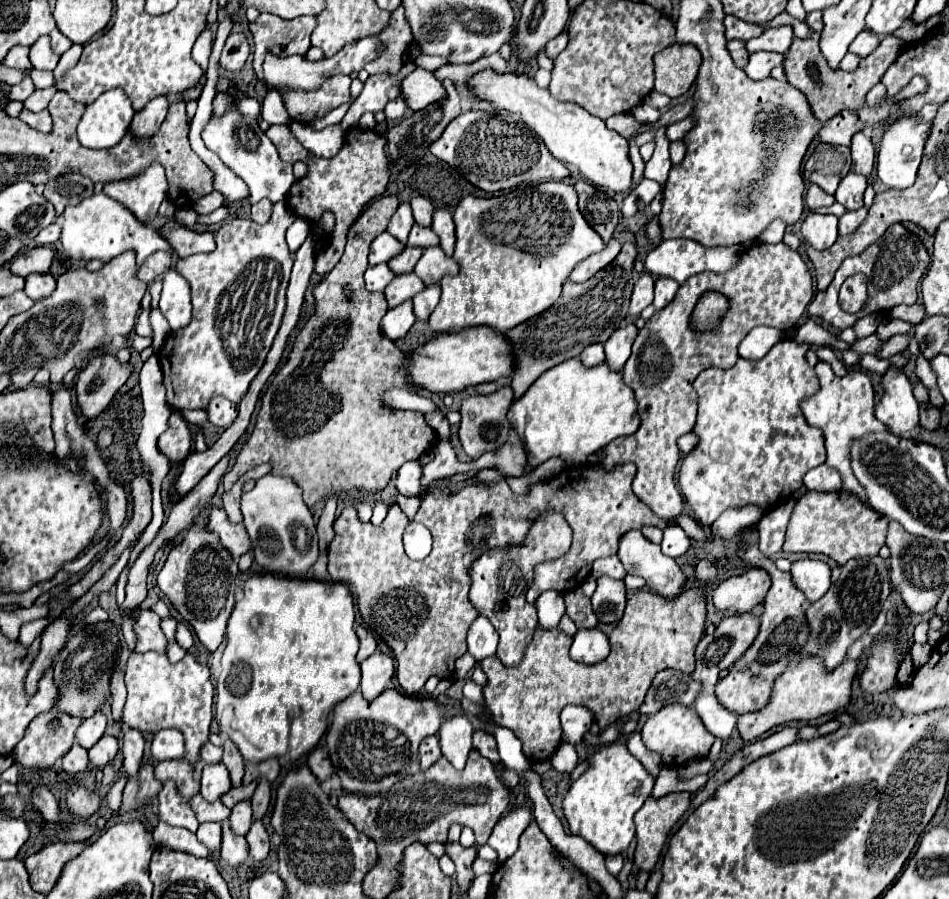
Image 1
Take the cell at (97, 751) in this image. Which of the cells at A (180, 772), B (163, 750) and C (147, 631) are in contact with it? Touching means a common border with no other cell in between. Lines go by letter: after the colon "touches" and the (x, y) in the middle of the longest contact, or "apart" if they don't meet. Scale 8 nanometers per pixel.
A: apart
B: apart
C: apart

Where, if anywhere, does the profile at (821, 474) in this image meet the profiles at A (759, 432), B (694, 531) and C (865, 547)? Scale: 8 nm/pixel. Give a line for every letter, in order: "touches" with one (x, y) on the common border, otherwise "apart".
A: touches (808, 471)
B: apart
C: touches (825, 491)

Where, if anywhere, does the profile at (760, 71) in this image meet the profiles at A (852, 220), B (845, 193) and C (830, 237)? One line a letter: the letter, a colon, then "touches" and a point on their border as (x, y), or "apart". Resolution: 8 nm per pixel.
A: apart
B: apart
C: apart

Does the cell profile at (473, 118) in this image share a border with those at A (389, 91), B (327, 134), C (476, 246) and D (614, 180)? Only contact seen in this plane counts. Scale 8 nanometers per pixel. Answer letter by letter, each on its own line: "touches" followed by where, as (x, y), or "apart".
A: apart
B: apart
C: touches (526, 185)
D: touches (544, 143)

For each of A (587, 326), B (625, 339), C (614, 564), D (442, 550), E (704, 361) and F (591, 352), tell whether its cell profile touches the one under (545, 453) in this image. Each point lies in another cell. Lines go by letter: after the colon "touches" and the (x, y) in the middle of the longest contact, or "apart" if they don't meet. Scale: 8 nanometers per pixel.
A: touches (543, 372)
B: touches (610, 368)
C: apart
D: touches (575, 466)
E: touches (637, 413)
F: touches (589, 366)

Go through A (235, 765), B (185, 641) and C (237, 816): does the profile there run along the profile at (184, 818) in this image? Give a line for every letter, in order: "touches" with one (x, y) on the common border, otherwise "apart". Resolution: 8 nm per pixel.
A: apart
B: apart
C: apart

